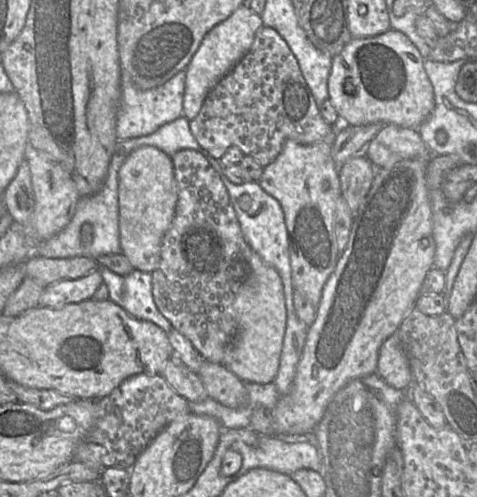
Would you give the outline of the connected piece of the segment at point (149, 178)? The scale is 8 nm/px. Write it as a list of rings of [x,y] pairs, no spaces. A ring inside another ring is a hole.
[[[141,146],[132,151],[118,172],[118,206],[121,254],[128,259],[134,270],[152,273],[158,267],[162,240],[174,218],[177,200],[171,157],[154,146]]]

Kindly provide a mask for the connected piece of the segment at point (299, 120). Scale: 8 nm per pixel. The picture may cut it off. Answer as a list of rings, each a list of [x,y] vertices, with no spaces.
[[[262,26],[256,33],[254,41],[249,51],[243,58],[229,71],[215,87],[207,95],[203,106],[198,115],[190,121],[190,130],[199,145],[206,150],[214,159],[219,160],[223,157],[230,147],[238,147],[244,156],[250,156],[255,159],[263,168],[272,163],[280,154],[283,145],[286,141],[292,140],[299,144],[310,145],[318,142],[325,142],[332,144],[336,136],[335,127],[327,124],[320,114],[319,107],[317,106],[312,93],[300,71],[298,62],[290,50],[284,39],[273,28]]]

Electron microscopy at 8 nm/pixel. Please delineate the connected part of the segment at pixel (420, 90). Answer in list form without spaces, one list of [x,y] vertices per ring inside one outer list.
[[[392,28],[375,37],[353,38],[332,58],[328,78],[328,101],[337,111],[339,119],[347,125],[362,126],[380,122],[385,125],[417,129],[435,107],[434,90],[424,70],[424,61],[409,38]]]

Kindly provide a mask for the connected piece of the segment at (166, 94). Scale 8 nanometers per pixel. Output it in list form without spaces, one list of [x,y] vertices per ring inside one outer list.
[[[186,69],[163,85],[148,90],[137,88],[131,80],[121,75],[121,97],[116,121],[118,141],[150,135],[161,126],[182,117],[185,82]]]

